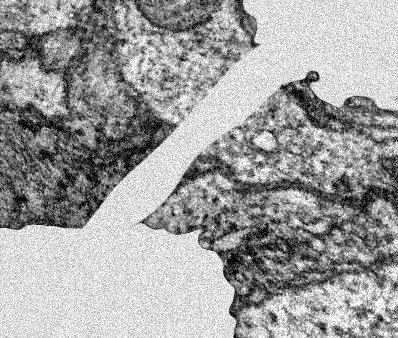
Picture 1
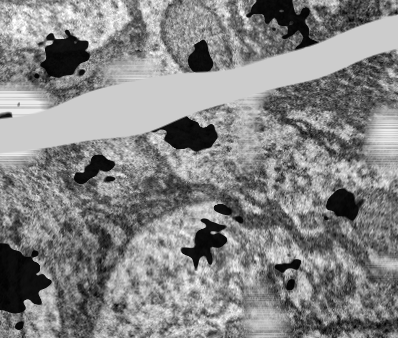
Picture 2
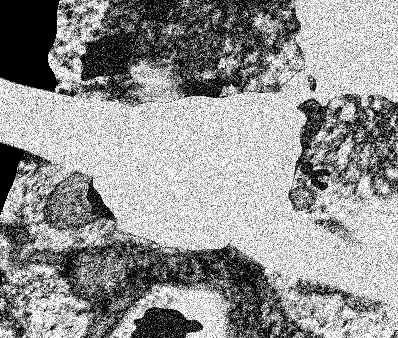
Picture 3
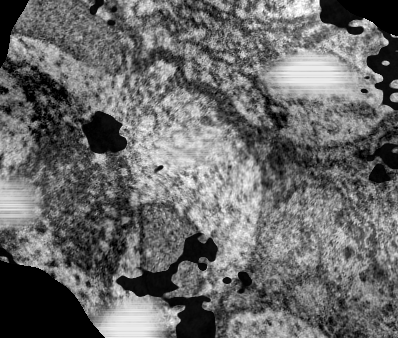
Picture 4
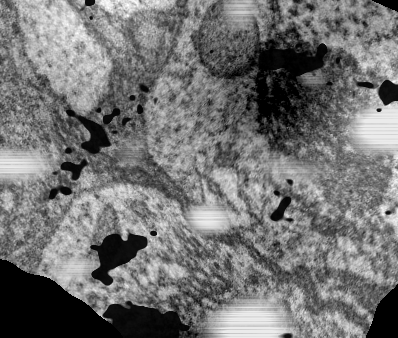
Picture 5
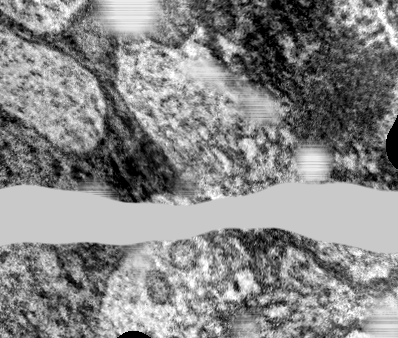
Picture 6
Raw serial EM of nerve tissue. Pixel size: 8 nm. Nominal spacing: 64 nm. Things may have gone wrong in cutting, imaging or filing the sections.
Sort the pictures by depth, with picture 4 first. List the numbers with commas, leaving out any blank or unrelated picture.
4, 2, 1, 5, 3, 6

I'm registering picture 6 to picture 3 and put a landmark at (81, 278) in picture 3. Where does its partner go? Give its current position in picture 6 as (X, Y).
(90, 22)

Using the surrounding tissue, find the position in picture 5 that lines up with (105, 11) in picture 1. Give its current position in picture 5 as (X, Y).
(171, 33)

